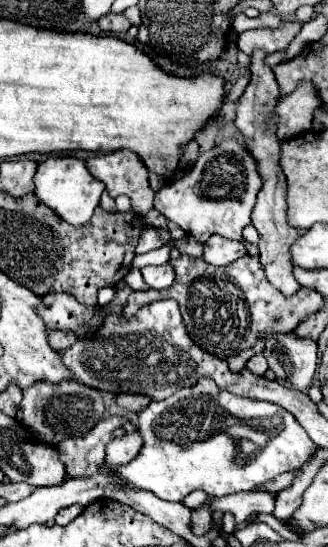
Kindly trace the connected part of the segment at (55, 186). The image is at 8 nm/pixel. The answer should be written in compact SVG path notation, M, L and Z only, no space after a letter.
M50 157L46 161L42 161L38 165L38 171L34 175L34 183L36 183L36 197L50 207L58 217L62 217L64 221L80 227L86 225L94 213L94 209L98 207L100 195L104 191L104 183L96 181L82 159L76 157Z

